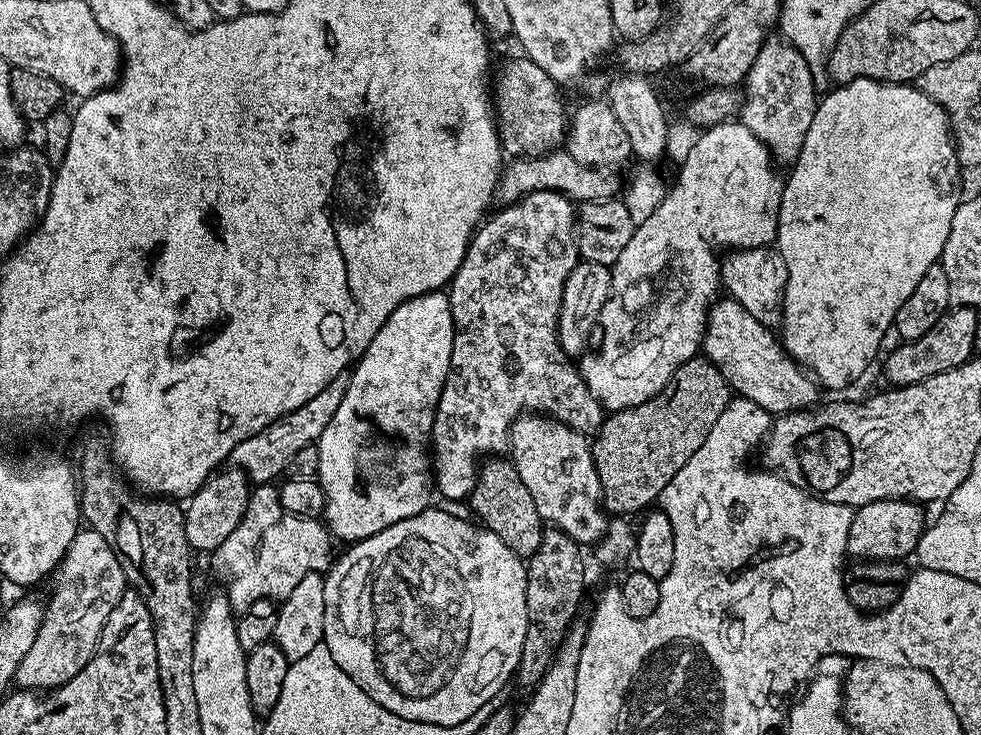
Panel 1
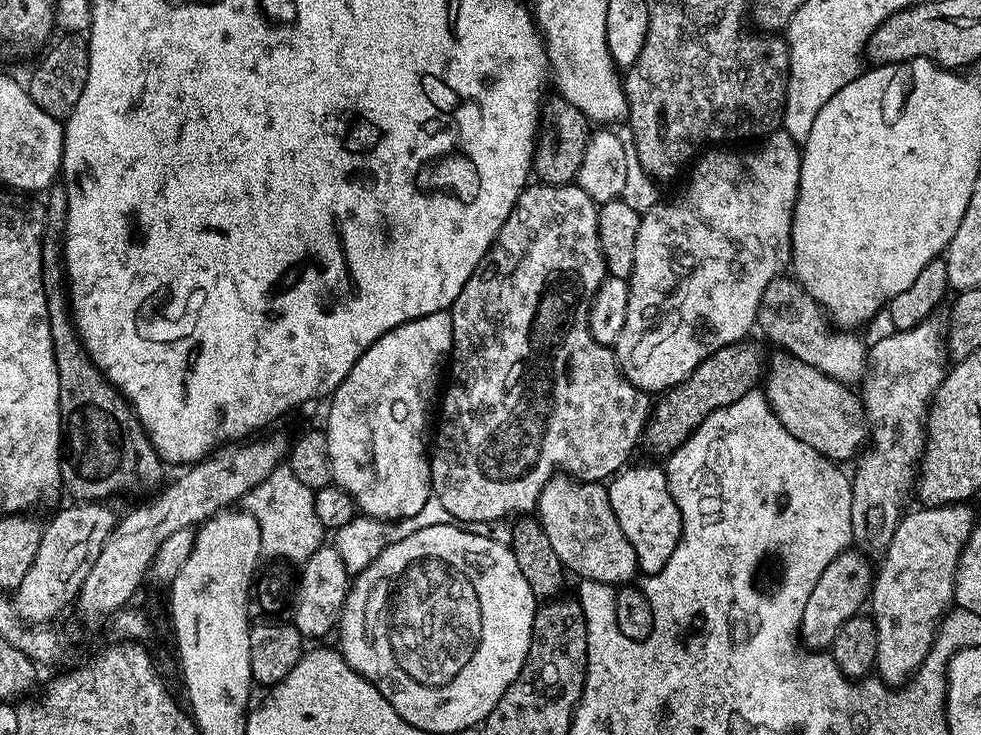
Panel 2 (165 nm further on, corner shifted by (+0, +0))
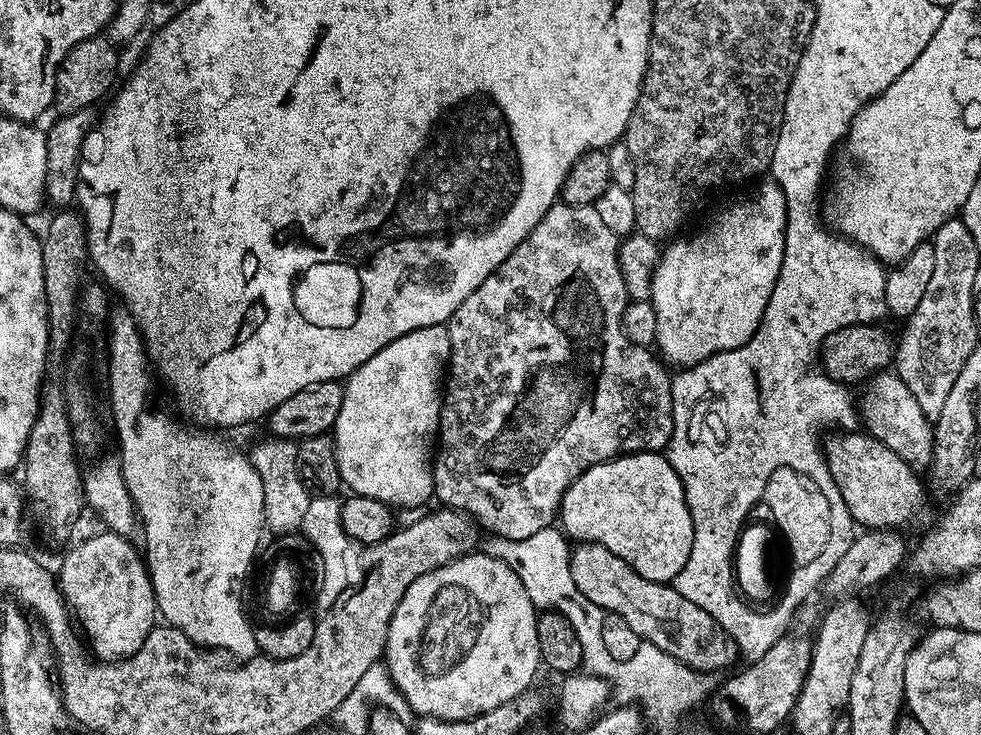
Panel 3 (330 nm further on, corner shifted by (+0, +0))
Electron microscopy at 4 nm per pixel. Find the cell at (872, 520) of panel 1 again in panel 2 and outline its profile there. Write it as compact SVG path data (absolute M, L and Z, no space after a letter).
M845 550L836 555L826 570L822 570L822 578L814 582L814 590L810 590L810 598L806 598L806 610L802 610L800 622L799 639L809 649L831 649L838 630L842 630L842 622L857 615L863 609L860 608L863 604L865 607L874 579L873 569L868 569L867 562L859 551Z

